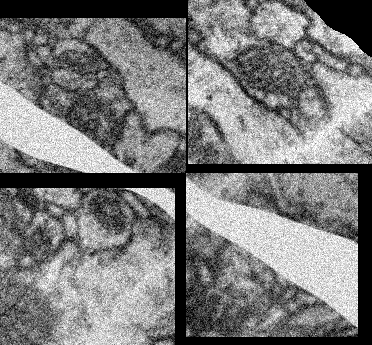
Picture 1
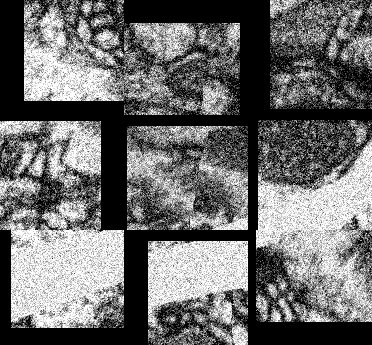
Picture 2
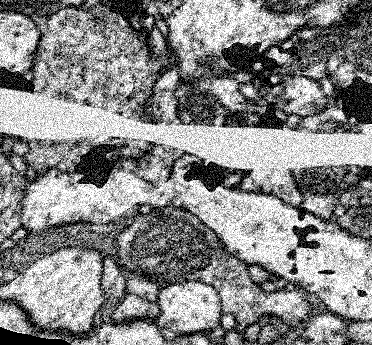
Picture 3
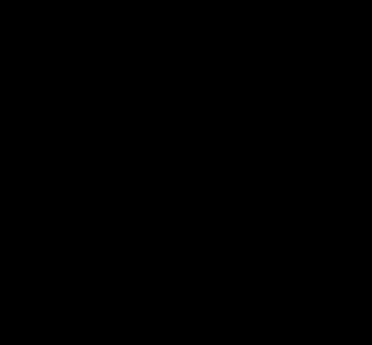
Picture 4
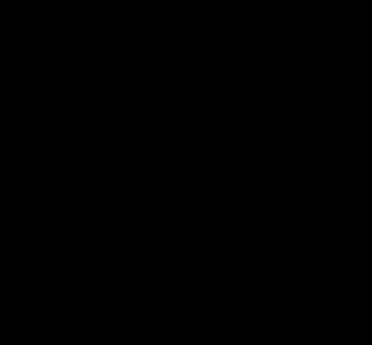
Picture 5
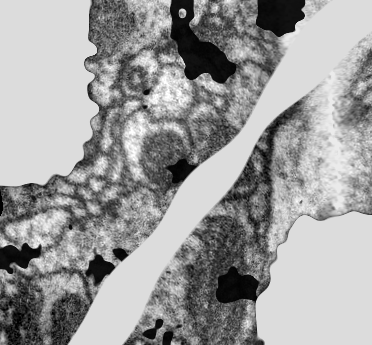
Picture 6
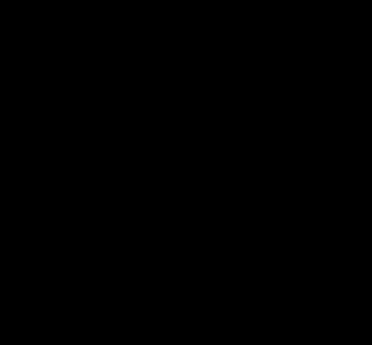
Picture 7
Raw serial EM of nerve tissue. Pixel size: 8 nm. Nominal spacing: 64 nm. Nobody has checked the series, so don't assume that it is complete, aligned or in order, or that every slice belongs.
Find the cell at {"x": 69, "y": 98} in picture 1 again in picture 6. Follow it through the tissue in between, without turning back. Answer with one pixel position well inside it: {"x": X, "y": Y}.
{"x": 215, "y": 37}

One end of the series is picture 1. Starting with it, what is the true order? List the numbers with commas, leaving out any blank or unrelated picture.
1, 3, 6, 2

